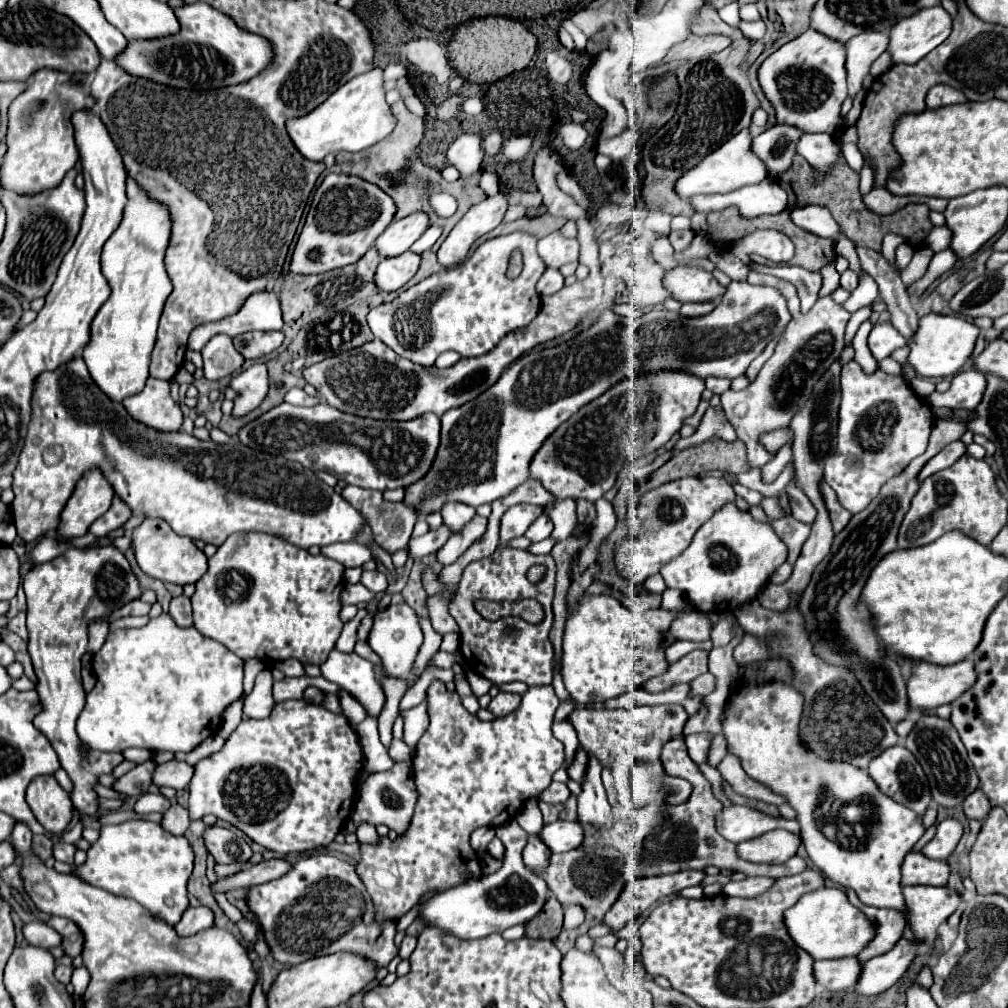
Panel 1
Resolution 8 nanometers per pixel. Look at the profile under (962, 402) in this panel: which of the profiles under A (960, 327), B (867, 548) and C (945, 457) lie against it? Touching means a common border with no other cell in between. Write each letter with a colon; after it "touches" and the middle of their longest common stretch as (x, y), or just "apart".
A: touches (958, 372)
B: touches (962, 409)
C: apart

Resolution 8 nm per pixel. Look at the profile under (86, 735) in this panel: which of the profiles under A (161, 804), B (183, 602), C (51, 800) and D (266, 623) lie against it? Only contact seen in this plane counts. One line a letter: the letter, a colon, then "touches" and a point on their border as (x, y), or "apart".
A: apart
B: touches (177, 623)
C: apart
D: touches (218, 643)

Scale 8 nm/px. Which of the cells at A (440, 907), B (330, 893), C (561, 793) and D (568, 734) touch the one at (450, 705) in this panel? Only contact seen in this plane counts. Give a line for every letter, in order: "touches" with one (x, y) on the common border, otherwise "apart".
A: touches (455, 886)
B: touches (369, 896)
C: touches (545, 789)
D: touches (560, 741)

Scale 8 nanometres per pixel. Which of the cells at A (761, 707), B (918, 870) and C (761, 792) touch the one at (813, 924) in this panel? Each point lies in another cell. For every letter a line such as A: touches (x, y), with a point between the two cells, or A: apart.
A: touches (837, 886)
B: apart
C: apart

